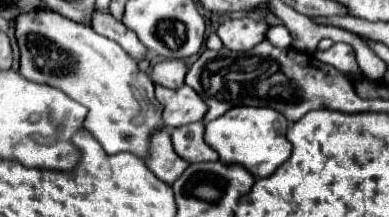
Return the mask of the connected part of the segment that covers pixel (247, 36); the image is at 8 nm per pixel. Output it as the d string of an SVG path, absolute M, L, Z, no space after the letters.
M230 19L218 27L218 37L222 39L224 47L232 51L248 51L256 43L264 41L268 31L266 23L256 23L252 19Z

